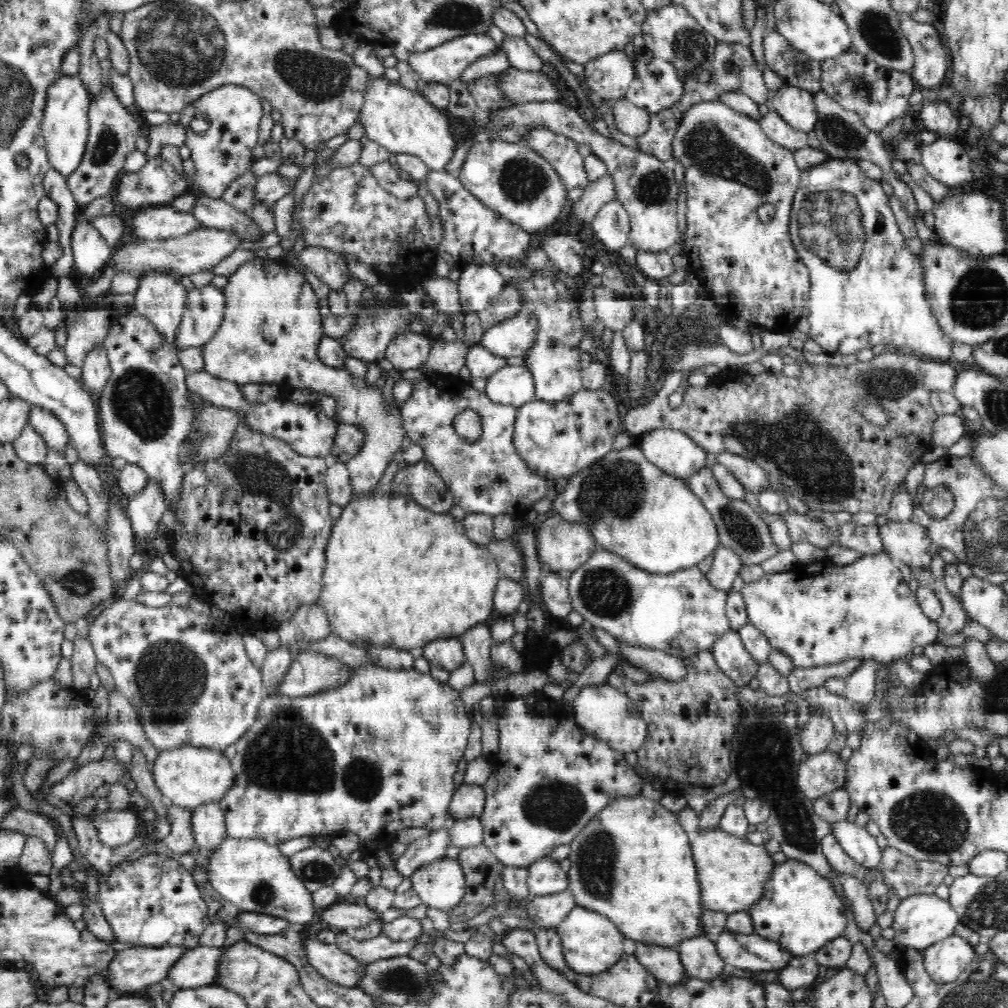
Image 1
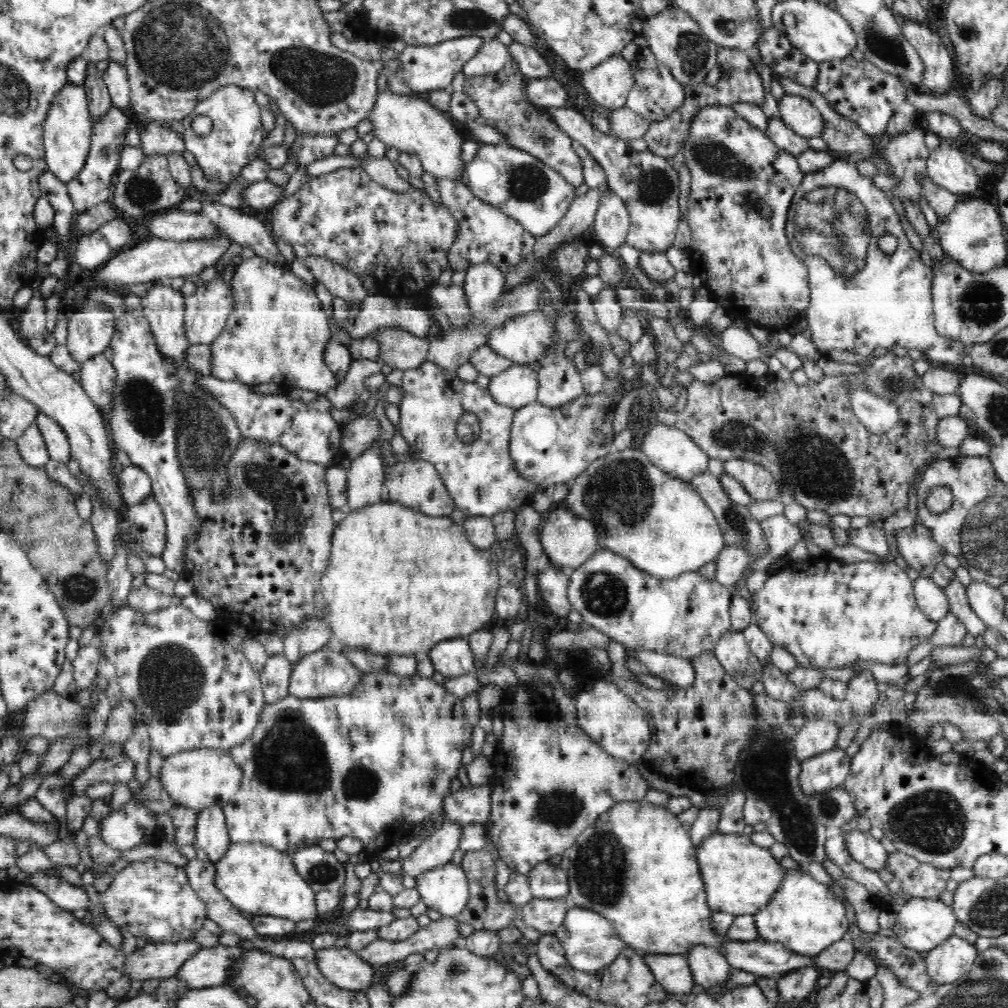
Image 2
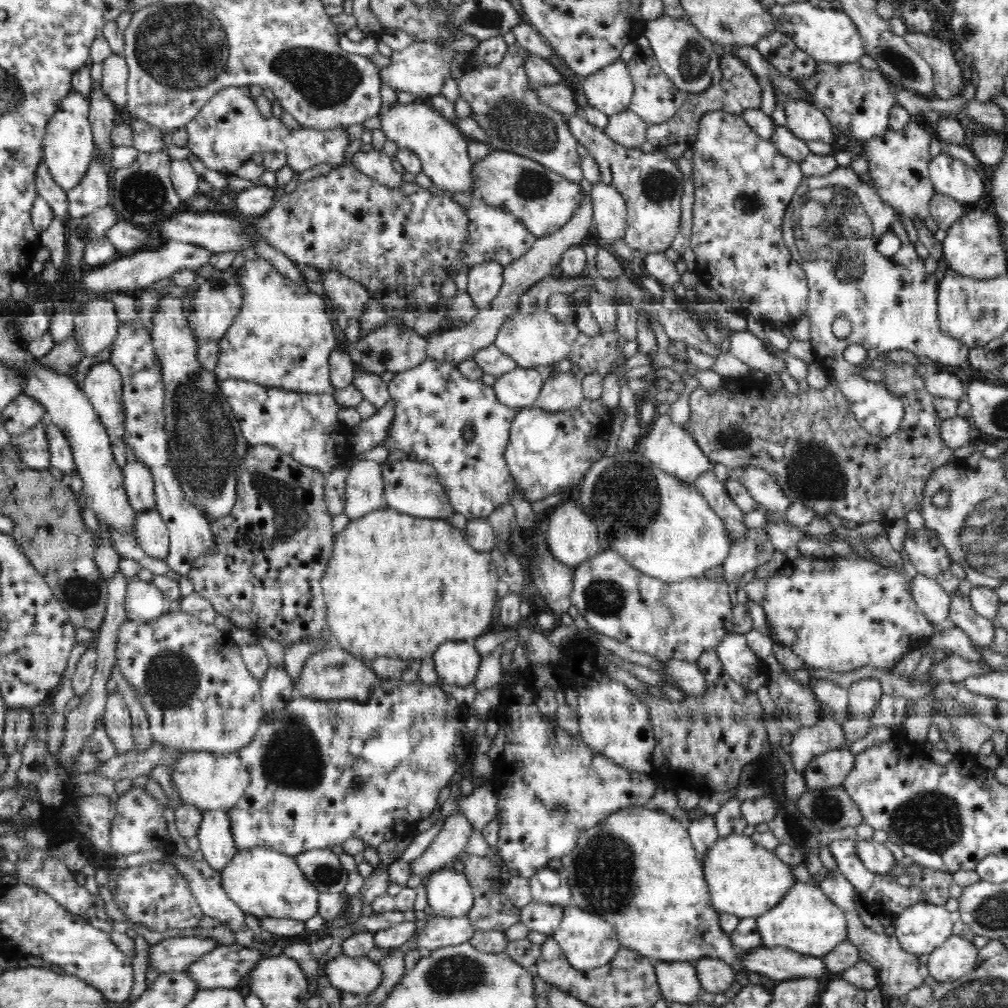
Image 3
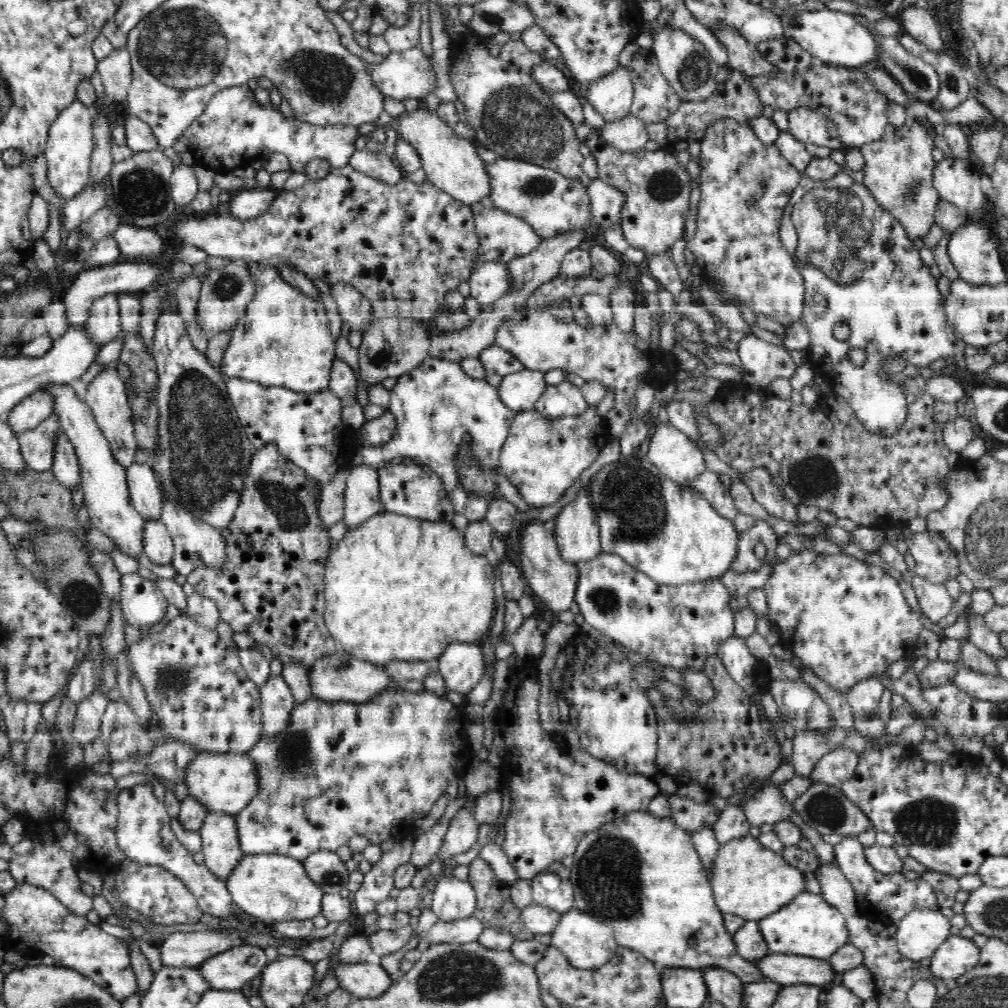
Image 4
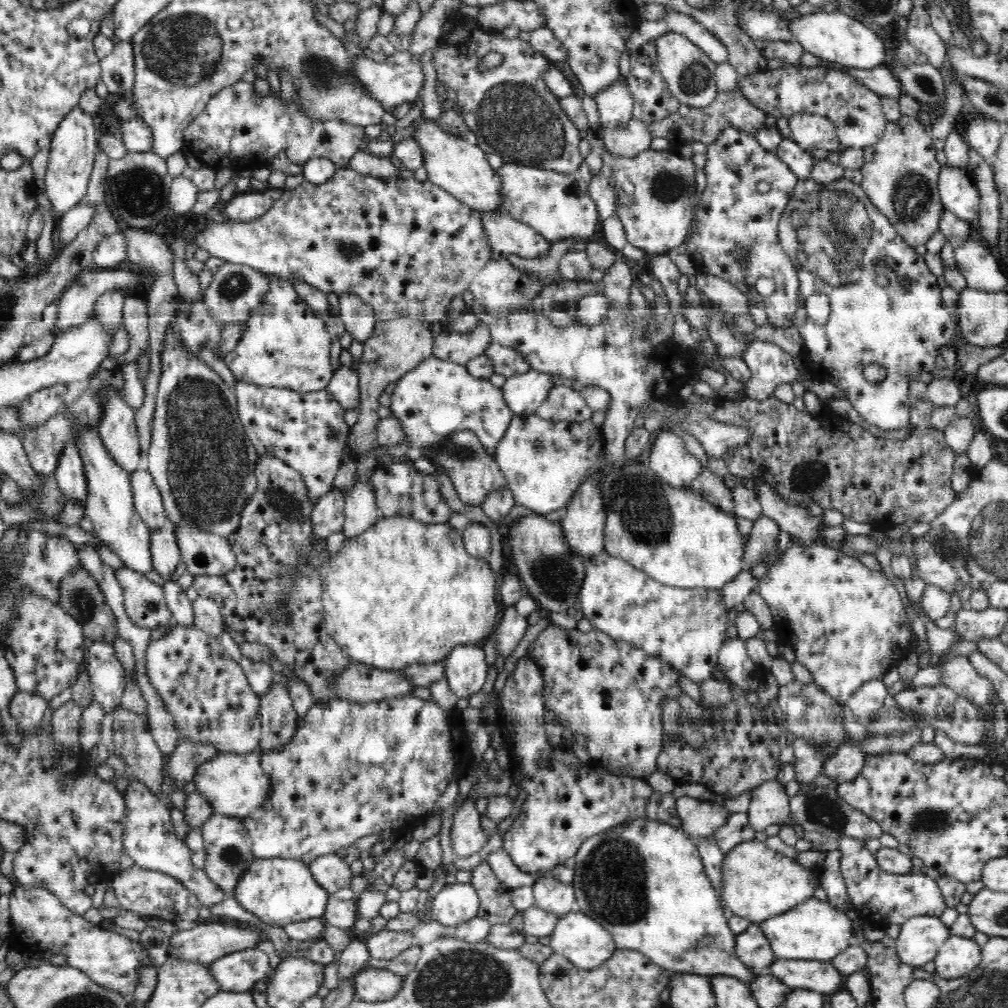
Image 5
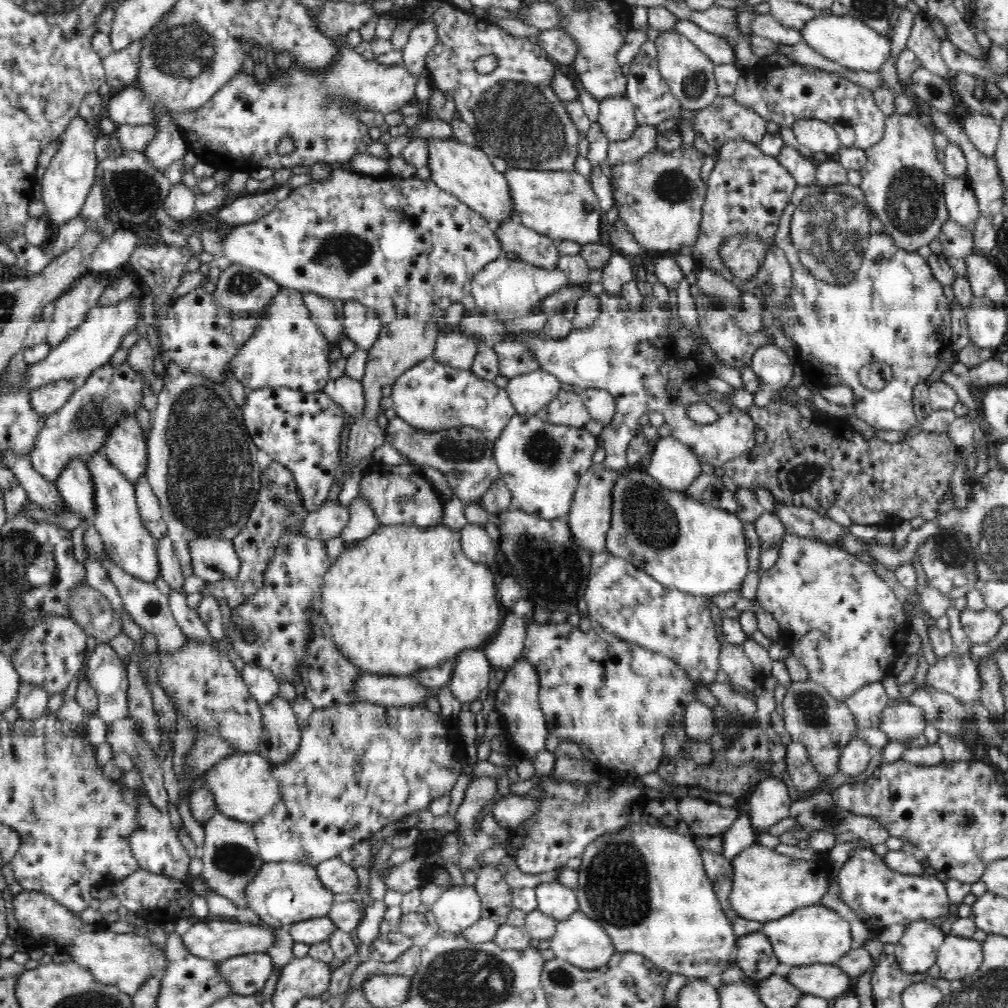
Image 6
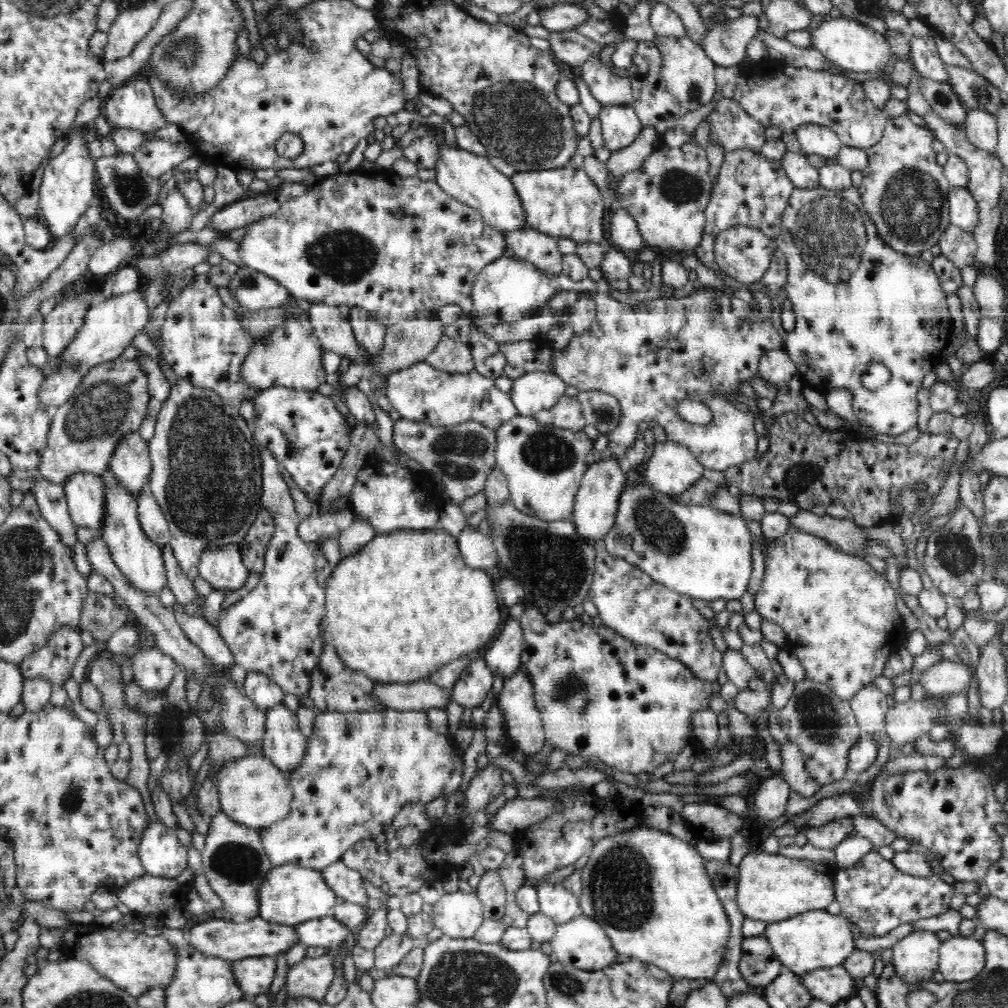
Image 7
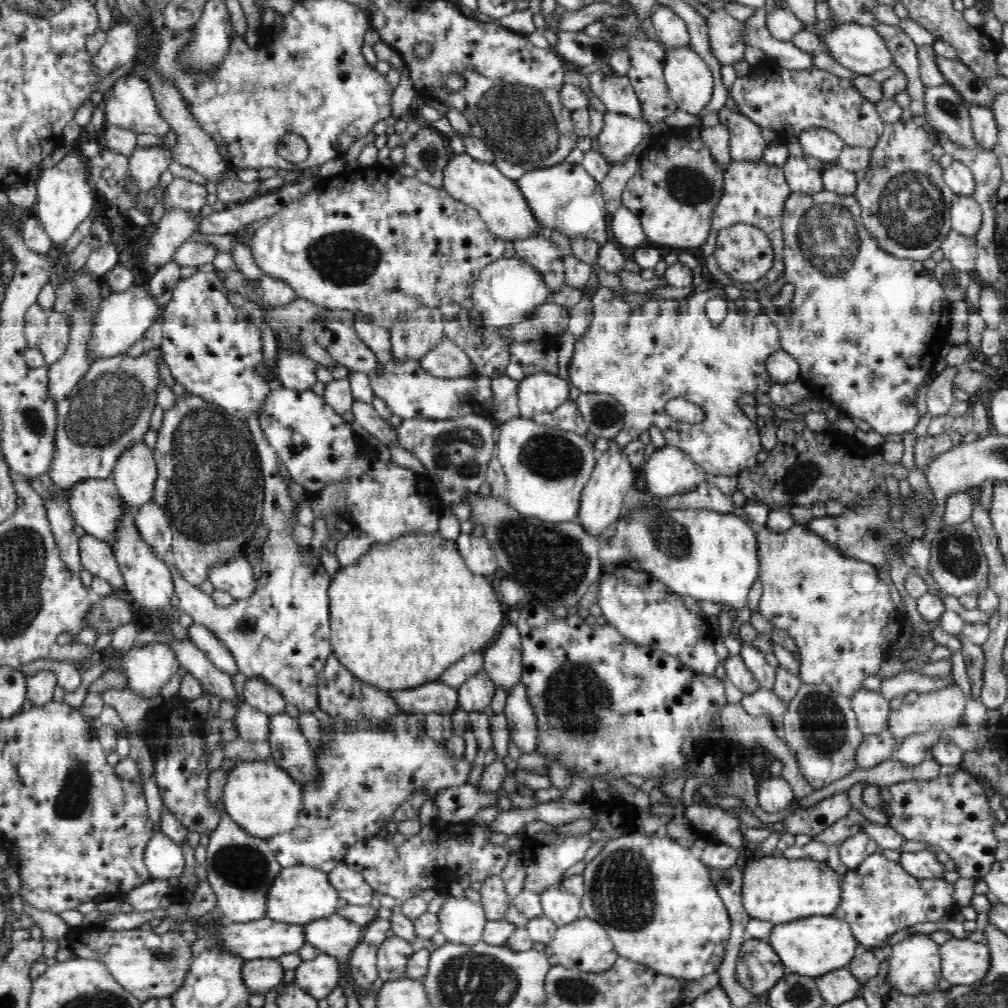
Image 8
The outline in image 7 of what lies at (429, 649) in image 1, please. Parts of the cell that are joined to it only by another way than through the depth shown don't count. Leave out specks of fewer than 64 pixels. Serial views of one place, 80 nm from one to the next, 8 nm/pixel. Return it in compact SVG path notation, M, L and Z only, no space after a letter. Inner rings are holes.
M474 655L451 687L451 699L464 708L480 707L491 691L494 673L486 665L484 657Z

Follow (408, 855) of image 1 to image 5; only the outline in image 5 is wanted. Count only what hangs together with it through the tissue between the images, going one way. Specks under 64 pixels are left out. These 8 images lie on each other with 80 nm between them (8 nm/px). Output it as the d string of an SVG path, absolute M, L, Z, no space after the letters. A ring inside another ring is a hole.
M466 797L466 802L456 810L450 831L450 846L457 858L468 858L486 846L486 833L481 826L481 815L476 810L475 797Z

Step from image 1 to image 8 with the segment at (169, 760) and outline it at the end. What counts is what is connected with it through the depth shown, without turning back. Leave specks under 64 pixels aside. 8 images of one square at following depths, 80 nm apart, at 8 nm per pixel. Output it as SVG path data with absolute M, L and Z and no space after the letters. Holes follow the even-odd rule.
M272 757L263 761L239 761L230 766L222 800L224 812L255 838L267 841L278 833L300 826L302 786L279 767Z

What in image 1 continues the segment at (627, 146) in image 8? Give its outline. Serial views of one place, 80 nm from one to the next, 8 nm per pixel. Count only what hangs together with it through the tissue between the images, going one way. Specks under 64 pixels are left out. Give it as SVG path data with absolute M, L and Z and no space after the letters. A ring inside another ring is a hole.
M611 50L584 66L586 87L602 100L624 98L635 77L631 57L624 51Z

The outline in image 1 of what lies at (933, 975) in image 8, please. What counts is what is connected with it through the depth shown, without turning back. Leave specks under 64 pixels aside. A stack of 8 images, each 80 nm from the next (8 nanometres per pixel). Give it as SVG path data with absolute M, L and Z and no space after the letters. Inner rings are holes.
M915 894L901 899L891 927L895 932L893 936L895 940L903 945L924 950L927 946L952 935L958 924L959 917L949 901L939 898L935 894Z

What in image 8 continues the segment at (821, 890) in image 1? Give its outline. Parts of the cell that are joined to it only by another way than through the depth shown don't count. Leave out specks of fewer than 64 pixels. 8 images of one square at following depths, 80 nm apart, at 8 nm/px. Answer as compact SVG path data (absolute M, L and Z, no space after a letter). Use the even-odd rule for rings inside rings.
M824 915L802 918L786 924L775 924L767 942L777 951L787 972L807 977L819 977L848 966L858 946L851 927L844 920Z

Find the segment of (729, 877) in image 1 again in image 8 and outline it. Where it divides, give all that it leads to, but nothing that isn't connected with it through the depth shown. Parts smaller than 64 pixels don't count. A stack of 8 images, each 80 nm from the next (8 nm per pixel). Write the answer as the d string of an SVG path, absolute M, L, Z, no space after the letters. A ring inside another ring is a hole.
M748 853L742 864L742 902L751 919L786 924L813 916L831 916L841 901L842 875L824 862L776 856L755 857Z

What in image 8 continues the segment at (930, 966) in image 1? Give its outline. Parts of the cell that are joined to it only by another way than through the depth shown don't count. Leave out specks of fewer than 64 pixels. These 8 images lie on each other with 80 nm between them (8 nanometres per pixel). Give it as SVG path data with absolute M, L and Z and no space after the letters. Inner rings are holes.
M954 938L940 945L941 974L952 985L977 983L989 971L988 945L968 938Z

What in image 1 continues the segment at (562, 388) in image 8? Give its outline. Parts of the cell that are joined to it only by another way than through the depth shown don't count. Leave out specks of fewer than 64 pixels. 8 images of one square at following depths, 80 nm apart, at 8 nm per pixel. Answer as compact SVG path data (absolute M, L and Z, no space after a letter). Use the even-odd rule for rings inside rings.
M511 361L487 379L484 391L492 402L519 407L535 399L535 382L523 363Z

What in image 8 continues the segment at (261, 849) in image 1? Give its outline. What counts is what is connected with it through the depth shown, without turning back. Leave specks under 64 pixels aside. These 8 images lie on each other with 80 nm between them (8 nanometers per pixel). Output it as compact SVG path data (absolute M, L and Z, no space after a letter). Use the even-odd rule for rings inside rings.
M302 865L282 867L267 892L266 917L272 921L304 926L334 915L338 910L338 898L338 891L329 883L323 870Z

